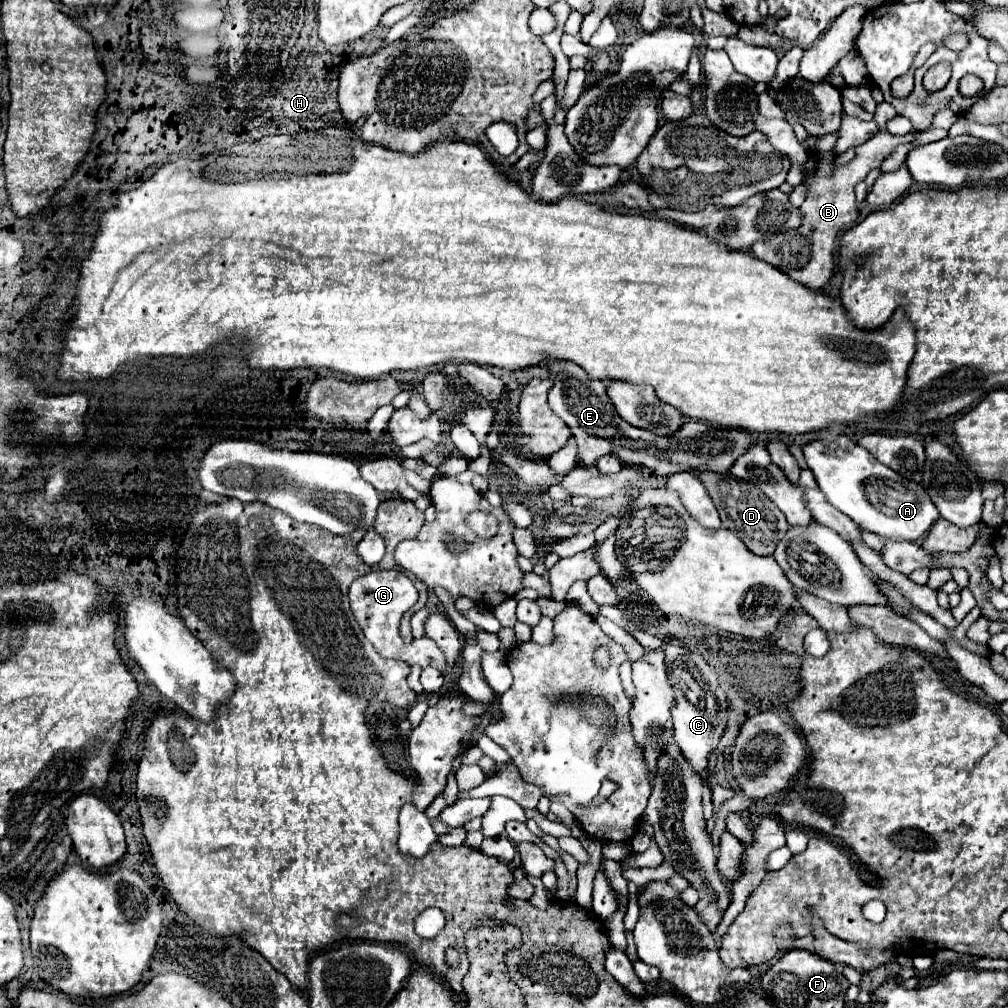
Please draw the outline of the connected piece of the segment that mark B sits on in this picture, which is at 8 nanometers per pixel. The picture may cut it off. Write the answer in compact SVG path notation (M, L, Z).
M761 113L755 115L755 129L765 133L769 143L783 155L789 157L791 165L799 165L803 171L803 185L807 187L807 199L799 207L801 215L801 227L797 229L787 229L777 235L773 235L767 241L757 241L753 243L751 251L757 259L767 261L769 265L777 267L791 279L797 279L809 289L821 289L833 275L833 251L835 251L835 241L837 235L847 227L857 221L857 203L855 203L855 185L863 181L869 173L871 167L881 165L881 159L885 159L897 145L901 143L911 143L915 139L915 131L903 137L889 135L887 131L877 133L873 139L867 143L859 145L855 151L855 159L849 161L847 165L837 165L833 161L821 159L817 153L805 153L805 147L795 139L793 127L785 119L767 119Z

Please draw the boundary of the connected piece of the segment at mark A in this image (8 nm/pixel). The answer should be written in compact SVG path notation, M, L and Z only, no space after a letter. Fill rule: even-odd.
M837 435L809 441L801 447L801 451L827 501L867 531L889 539L917 541L931 527L931 523L939 519L937 507L931 503L929 495L919 483L907 481L893 473L889 467L873 459L865 447L853 443L849 437Z

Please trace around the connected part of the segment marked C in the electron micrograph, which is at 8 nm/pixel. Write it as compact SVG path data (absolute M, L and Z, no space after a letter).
M671 643L663 645L667 653L667 677L675 693L675 709L673 709L673 727L675 727L675 743L681 749L681 753L687 757L687 761L693 765L695 771L703 775L705 781L705 769L709 753L719 745L719 737L727 725L727 697L719 685L719 679L715 671L705 663L705 659L685 647L677 647Z

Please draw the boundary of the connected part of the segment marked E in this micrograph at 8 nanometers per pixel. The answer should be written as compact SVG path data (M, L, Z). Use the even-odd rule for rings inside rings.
M543 359L541 365L547 367L549 379L553 381L553 387L549 391L549 405L569 425L571 433L575 435L575 441L579 445L577 463L581 463L581 467L589 467L601 455L609 453L619 457L623 463L643 465L657 475L673 475L679 471L727 473L735 459L741 457L745 449L755 441L747 431L715 429L711 425L697 421L683 423L683 427L679 427L671 437L663 437L653 431L633 427L617 415L615 407L611 405L605 393L603 381L589 379L589 375L573 361Z

